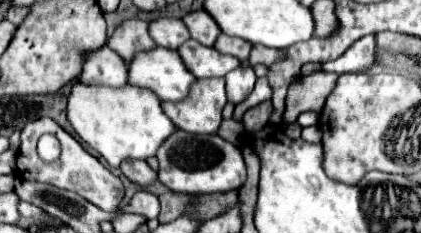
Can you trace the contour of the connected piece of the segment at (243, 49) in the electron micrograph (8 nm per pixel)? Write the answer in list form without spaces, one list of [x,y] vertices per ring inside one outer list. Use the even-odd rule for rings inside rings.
[[[220,34],[214,48],[218,48],[222,54],[230,54],[230,56],[236,56],[240,62],[248,60],[248,54],[250,54],[250,48],[252,44],[242,40],[242,38],[232,38],[232,36],[226,36],[226,34]]]

